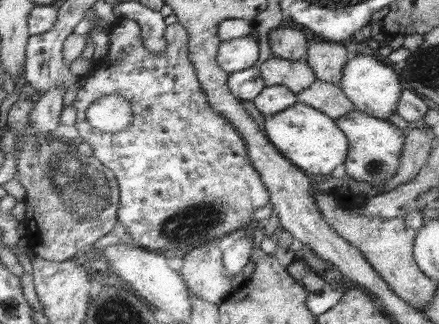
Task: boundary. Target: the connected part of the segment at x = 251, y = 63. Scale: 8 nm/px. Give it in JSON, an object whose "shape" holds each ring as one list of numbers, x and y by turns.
{"shape":[[246,36,235,40,224,41,219,49,219,65,229,73,240,72,256,67,260,58,259,40]]}

